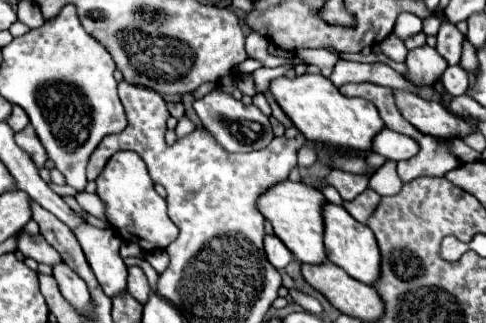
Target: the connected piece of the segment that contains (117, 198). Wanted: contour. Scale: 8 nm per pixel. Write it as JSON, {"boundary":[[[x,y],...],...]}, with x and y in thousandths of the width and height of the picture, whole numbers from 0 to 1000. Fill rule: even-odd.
{"boundary":[[[245,464],[200,545],[200,607],[220,632],[220,675],[253,743],[282,749],[294,774],[340,774],[368,718],[344,669],[340,619],[319,594],[319,570],[290,483],[270,464]]]}

